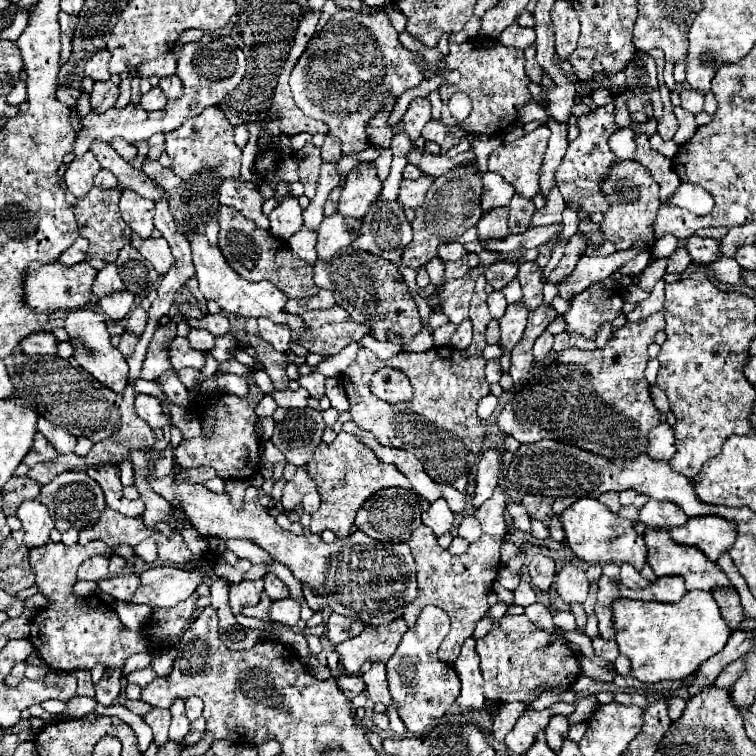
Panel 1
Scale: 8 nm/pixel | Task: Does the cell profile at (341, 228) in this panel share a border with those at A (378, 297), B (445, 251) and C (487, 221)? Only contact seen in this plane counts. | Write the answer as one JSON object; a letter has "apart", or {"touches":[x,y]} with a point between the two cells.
{"A":{"touches":[334,255]},"B":"apart","C":"apart"}

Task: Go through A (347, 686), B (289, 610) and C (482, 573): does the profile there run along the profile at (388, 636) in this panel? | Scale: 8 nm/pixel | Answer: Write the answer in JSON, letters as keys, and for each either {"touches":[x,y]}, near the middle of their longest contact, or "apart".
{"A":{"touches":[351,674]},"B":"apart","C":{"touches":[405,621]}}

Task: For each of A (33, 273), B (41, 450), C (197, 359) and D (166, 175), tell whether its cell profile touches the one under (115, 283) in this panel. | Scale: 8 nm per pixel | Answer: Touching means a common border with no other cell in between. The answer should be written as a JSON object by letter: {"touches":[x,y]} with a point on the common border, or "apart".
{"A":{"touches":[93,281]},"B":"apart","C":"apart","D":"apart"}

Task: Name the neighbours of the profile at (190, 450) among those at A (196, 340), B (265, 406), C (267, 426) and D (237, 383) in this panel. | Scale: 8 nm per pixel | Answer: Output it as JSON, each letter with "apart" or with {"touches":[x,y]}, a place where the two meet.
{"A":"apart","B":{"touches":[257,405]},"C":{"touches":[256,431]},"D":{"touches":[237,395]}}

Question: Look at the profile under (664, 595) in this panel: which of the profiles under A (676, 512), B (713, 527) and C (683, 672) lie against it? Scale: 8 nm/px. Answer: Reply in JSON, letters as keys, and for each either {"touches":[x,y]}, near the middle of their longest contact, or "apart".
{"A":"apart","B":"apart","C":{"touches":[654,601]}}

